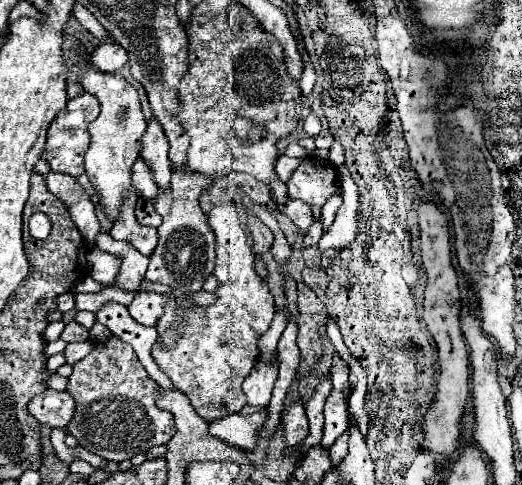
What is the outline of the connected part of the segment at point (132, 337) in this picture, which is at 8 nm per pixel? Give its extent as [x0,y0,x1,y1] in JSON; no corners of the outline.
[97,304,171,388]

